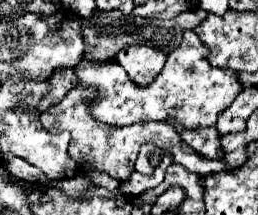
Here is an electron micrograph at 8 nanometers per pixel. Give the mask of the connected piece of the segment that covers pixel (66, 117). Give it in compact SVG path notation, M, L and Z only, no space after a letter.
M77 86L69 94L65 94L65 98L59 104L47 108L39 116L39 120L41 120L41 124L43 124L43 128L47 132L51 132L51 134L59 134L63 130L71 132L69 156L85 172L99 170L99 172L105 172L105 174L109 174L111 178L115 178L119 182L125 182L133 174L133 164L137 160L139 148L145 142L151 142L151 144L167 150L171 154L171 158L173 158L173 164L181 164L183 168L187 168L189 172L195 172L199 176L213 174L217 170L227 170L225 166L221 166L219 160L205 160L205 158L197 156L195 152L183 150L177 130L173 126L169 126L169 124L135 124L135 126L123 126L121 128L121 126L109 126L109 124L97 122L89 114L89 110L85 110L85 98L89 98L89 94L93 94L93 90L85 90L85 88Z

